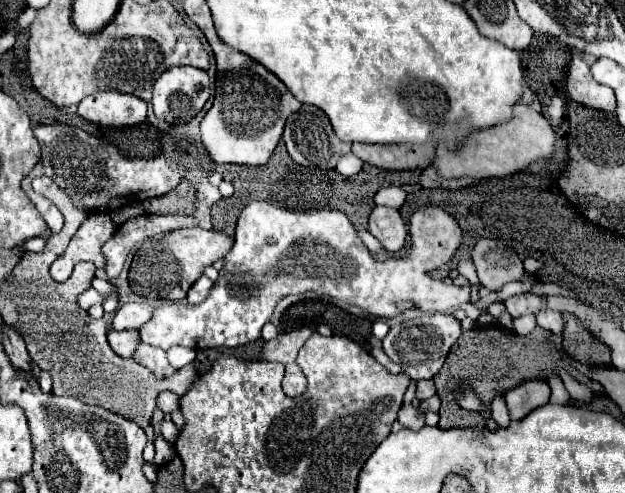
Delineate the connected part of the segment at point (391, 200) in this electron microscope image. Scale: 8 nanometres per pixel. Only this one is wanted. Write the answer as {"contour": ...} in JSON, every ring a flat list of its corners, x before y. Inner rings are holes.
{"contour":[[383,187,375,193,375,203,399,209,405,203,405,197,407,197,407,193,401,187]]}

